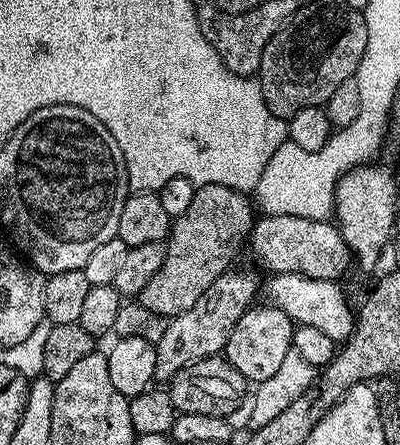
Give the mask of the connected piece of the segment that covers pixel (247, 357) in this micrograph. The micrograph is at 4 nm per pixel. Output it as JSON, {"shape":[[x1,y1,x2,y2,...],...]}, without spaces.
{"shape":[[269,303,255,304,246,310,244,315,232,327,226,340,224,359,247,382,260,383,264,379,272,379,280,363,291,353,294,343,295,324,290,317,284,315,277,307]]}

